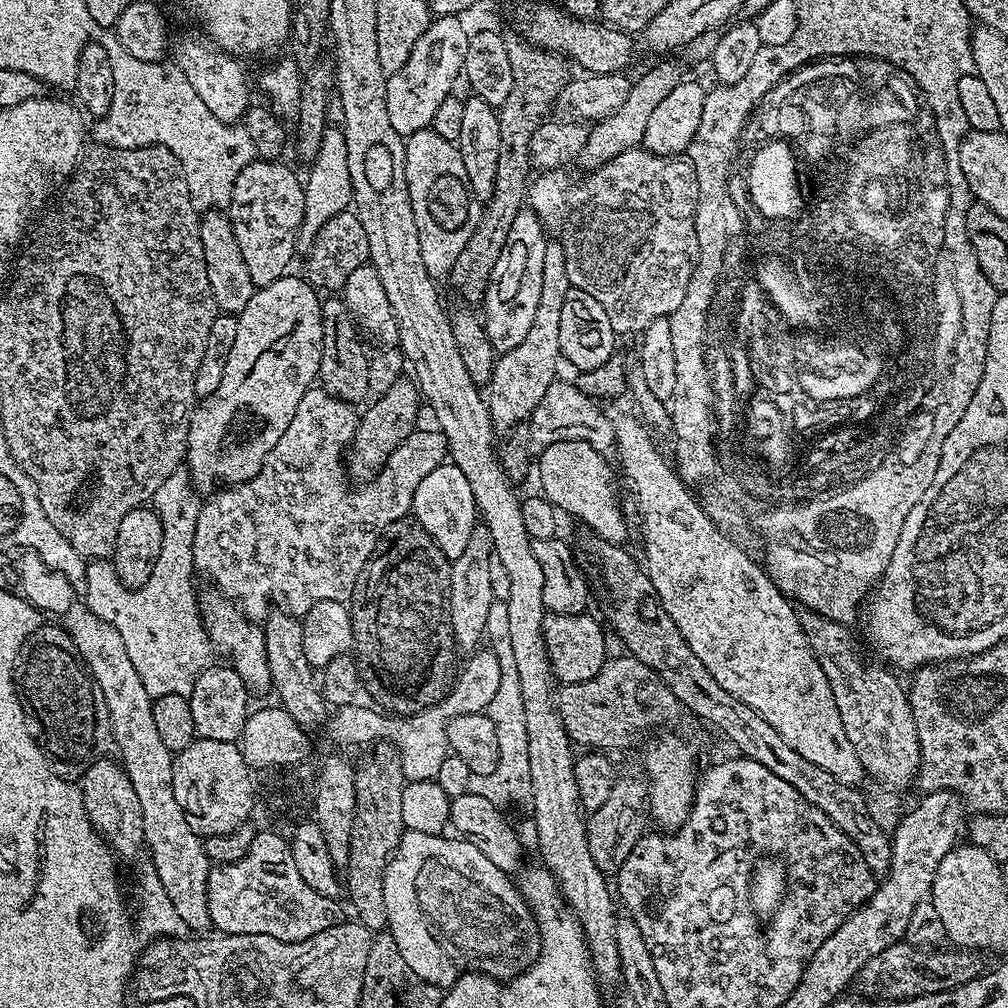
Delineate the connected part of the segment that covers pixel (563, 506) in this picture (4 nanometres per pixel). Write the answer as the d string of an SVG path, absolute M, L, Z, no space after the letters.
M554 442L554 446L544 448L538 456L539 491L553 508L582 520L595 537L620 546L628 536L628 524L624 521L624 512L616 497L612 468L604 456L607 455L601 449L586 442Z

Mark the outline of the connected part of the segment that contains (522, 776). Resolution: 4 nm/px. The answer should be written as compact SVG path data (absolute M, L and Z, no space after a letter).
M492 603L490 614L486 614L484 635L487 647L497 656L498 665L501 666L501 685L495 691L486 711L498 734L498 766L494 766L490 774L473 776L468 791L482 794L482 798L490 798L490 802L501 806L520 804L523 800L525 803L532 795L530 738L526 734L526 714L522 702L522 688L518 686L518 666L514 662L514 650L510 647L510 617L506 614L506 603Z

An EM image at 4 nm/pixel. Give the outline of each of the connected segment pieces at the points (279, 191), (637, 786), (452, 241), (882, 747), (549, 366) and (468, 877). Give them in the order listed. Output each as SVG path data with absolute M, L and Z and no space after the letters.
M254 159L242 174L238 174L238 182L234 182L234 194L226 209L234 238L238 238L238 246L242 249L242 259L246 262L246 270L250 270L250 278L257 288L265 288L270 282L282 278L289 271L292 255L298 249L300 227L304 221L304 184L280 160Z
M632 776L626 777L625 780L624 777L617 779L614 790L610 790L610 798L606 798L606 802L602 802L602 806L587 817L590 854L594 857L598 870L602 870L606 874L615 874L620 871L622 862L626 862L626 858L630 858L630 850L634 850L634 846L640 841L641 836L645 835L644 816L646 820L648 811L647 783L643 779L635 780Z
M432 127L423 128L407 137L404 149L406 182L410 190L410 206L414 206L414 222L418 222L418 246L422 246L422 262L426 262L426 270L430 270L434 278L447 277L454 262L458 262L458 254L466 250L466 242L470 242L470 236L480 224L481 201L472 193L467 181L466 165L462 163L462 154L453 141L442 138Z
M807 610L801 611L799 617L806 642L810 642L810 650L830 682L834 706L838 706L842 726L846 726L846 738L850 738L865 773L885 788L901 790L911 784L913 787L920 770L918 730L914 726L908 693L895 676L897 673L879 663L867 664L852 641L853 629L849 625Z
M550 242L546 246L546 262L542 266L542 295L538 297L534 323L526 338L522 338L514 350L503 353L497 359L492 380L486 386L488 413L497 433L506 434L516 424L525 423L538 402L542 402L542 394L546 394L558 378L556 367L562 364L558 330L562 323L562 306L571 288L570 278L566 278L566 254L558 242Z
M405 831L396 853L388 861L388 869L384 871L388 911L386 931L392 935L394 942L398 942L398 950L406 966L410 966L418 978L441 990L451 988L460 976L469 972L505 982L521 976L540 954L540 931L530 906L511 880L513 877L494 866L494 862L490 862L478 846L459 838L447 840L446 837L444 834Z

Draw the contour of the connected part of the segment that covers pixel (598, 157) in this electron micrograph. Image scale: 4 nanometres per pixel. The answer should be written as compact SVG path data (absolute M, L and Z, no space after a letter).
M660 64L657 68L642 73L640 77L635 77L630 94L626 94L626 102L622 102L622 106L618 106L614 114L591 125L586 146L582 146L579 167L584 167L584 170L599 168L601 164L618 158L618 154L641 147L646 134L646 122L650 122L650 114L654 114L658 102L662 102L662 98L666 98L666 94L670 94L670 90L674 90L674 86L681 83L681 80L682 75L680 76L679 70L672 64Z

